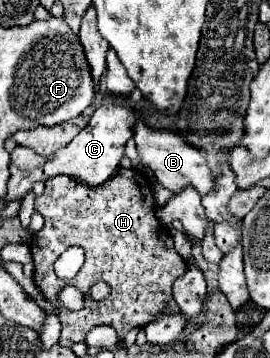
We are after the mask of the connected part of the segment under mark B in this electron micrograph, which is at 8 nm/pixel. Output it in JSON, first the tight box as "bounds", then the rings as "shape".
{"bounds":[133,121,215,195],"shape":[[[137,121],[133,127],[133,137],[137,143],[137,153],[141,157],[143,169],[149,169],[155,175],[155,179],[169,191],[181,191],[183,185],[193,185],[201,195],[205,195],[213,189],[215,175],[207,167],[203,151],[195,149],[193,145],[187,145],[187,141],[183,141],[183,137],[179,137],[177,131],[153,129],[143,121]]]}

